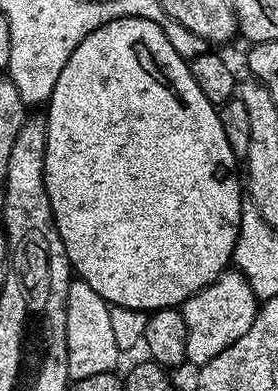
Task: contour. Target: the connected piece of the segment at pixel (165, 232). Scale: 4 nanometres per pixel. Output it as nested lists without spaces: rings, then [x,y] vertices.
[[[121,17],[104,23],[89,33],[89,37],[85,37],[85,41],[73,49],[73,57],[65,61],[65,69],[61,69],[61,77],[57,77],[57,85],[53,85],[53,93],[45,104],[45,114],[45,185],[55,224],[61,233],[72,272],[87,282],[108,305],[115,309],[124,307],[127,311],[143,311],[142,313],[158,311],[160,307],[179,307],[232,266],[245,202],[241,163],[233,149],[229,149],[229,140],[225,137],[225,129],[221,129],[216,104],[211,103],[205,93],[201,93],[197,81],[193,81],[190,62],[183,59],[181,53],[173,49],[173,45],[169,45],[169,37],[165,37],[156,23],[145,21],[141,17]]]

